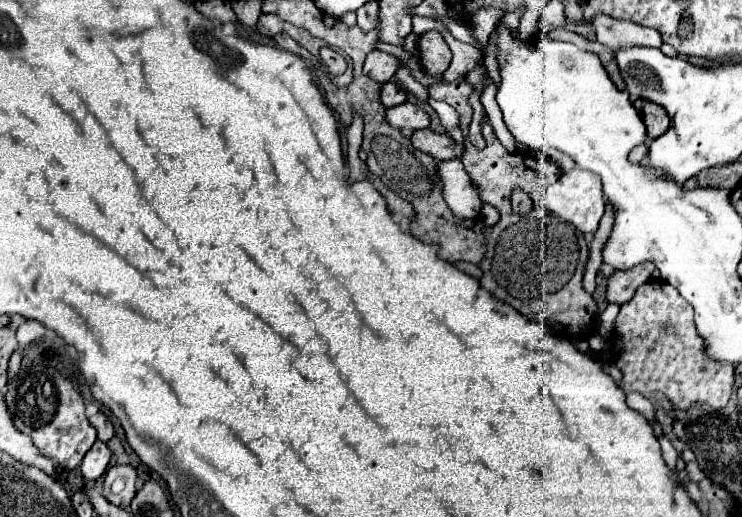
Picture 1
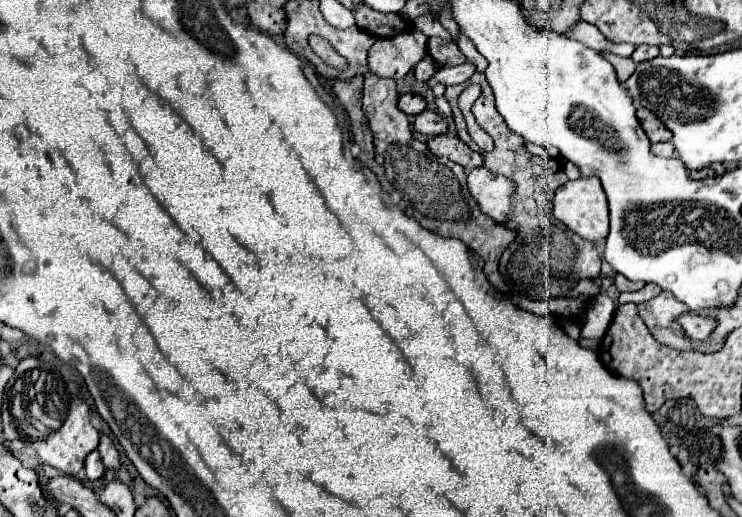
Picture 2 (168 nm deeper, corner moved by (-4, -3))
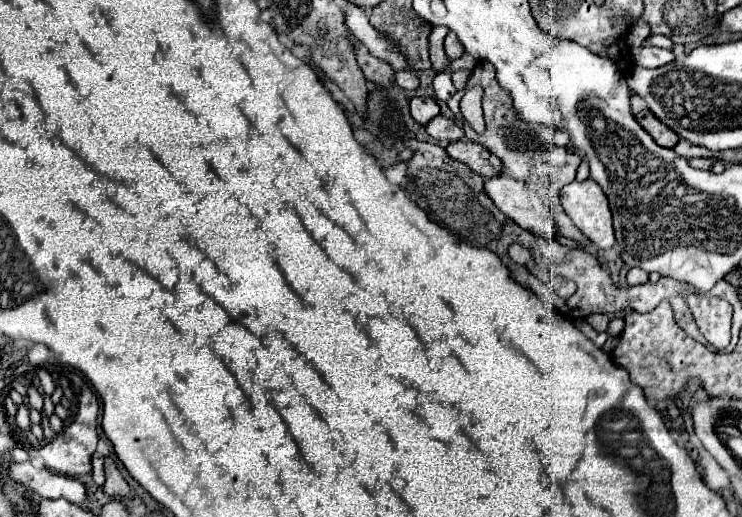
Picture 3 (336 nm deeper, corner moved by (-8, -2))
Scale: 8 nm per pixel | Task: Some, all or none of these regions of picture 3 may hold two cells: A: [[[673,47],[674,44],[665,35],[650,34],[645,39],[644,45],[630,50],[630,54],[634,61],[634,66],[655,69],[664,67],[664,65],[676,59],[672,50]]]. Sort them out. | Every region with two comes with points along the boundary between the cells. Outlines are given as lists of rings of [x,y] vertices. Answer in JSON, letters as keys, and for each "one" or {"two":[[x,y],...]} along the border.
{"A":{"two":[[644,44],[647,43],[671,50]]}}

